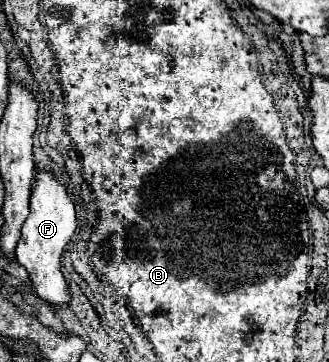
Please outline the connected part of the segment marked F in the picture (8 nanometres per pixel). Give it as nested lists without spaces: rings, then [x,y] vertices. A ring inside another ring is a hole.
[[[36,169],[30,193],[30,215],[22,225],[22,237],[16,245],[16,261],[28,271],[38,297],[50,305],[68,305],[68,285],[60,271],[60,257],[66,243],[72,239],[74,229],[74,203],[68,199],[66,187],[56,181],[56,175],[50,169]]]

